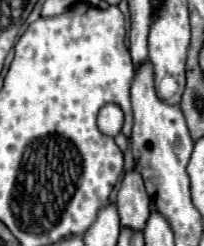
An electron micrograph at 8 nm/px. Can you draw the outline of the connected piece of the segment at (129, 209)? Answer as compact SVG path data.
M135 168L125 172L123 176L121 188L117 192L117 208L121 216L121 226L143 230L151 212L151 198L145 192L143 176Z

